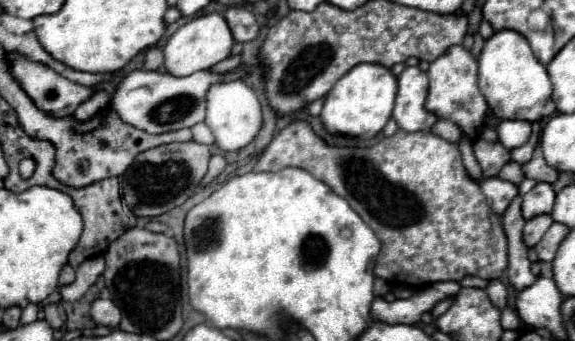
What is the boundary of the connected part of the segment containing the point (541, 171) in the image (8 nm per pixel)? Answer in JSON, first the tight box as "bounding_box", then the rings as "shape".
{"bounding_box":[523,146,559,184],"shape":[[[539,146],[535,148],[535,154],[533,154],[533,160],[529,160],[527,164],[523,164],[523,172],[527,178],[533,178],[537,182],[549,182],[553,184],[559,176],[559,172],[551,166],[547,166],[545,158],[543,158],[543,152],[539,150]]]}

